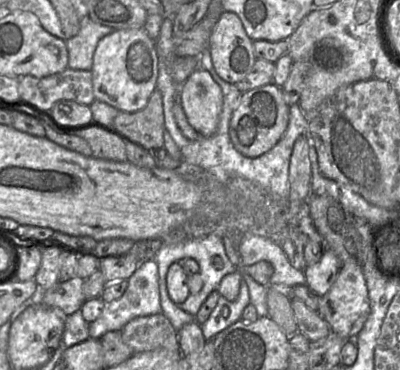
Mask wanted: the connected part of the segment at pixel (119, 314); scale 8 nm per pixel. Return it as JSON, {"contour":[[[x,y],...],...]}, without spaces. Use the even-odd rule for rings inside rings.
{"contour":[[[154,260],[140,263],[127,281],[128,287],[123,295],[110,303],[105,303],[102,314],[95,321],[89,323],[89,336],[91,338],[99,339],[109,331],[121,331],[134,318],[162,313],[158,265]]]}

